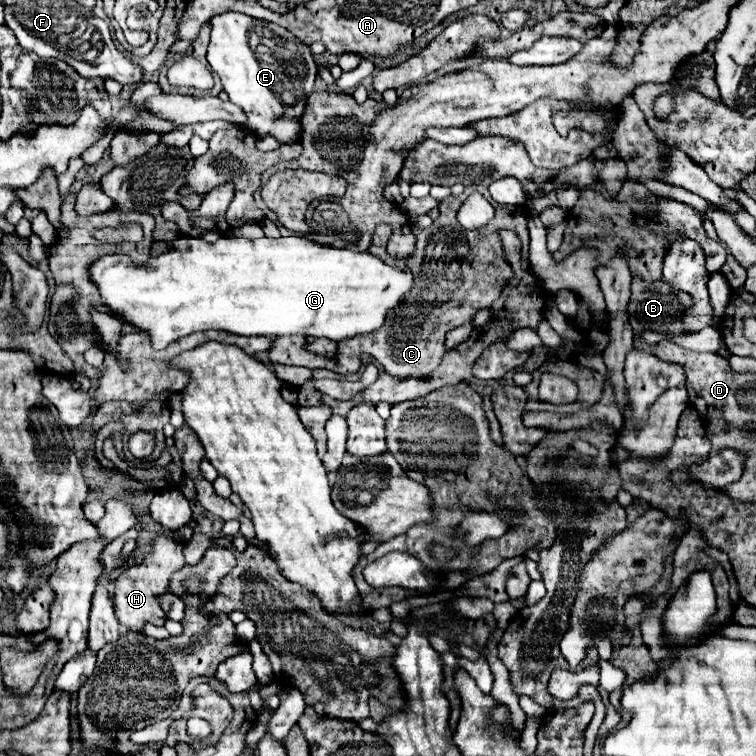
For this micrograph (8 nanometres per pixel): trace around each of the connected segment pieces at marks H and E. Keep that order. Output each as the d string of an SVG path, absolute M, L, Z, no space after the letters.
M157 536L153 552L147 554L143 564L131 566L127 568L119 580L115 582L115 596L113 596L113 604L115 604L115 616L119 620L119 624L127 630L127 632L143 632L143 626L147 622L155 624L155 626L163 626L167 616L163 614L157 598L167 592L169 588L169 580L173 576L173 572L181 570L185 566L185 556L183 556L183 544L175 542L173 538L167 536Z
M225 12L211 18L211 42L207 62L221 78L229 100L247 114L247 128L261 136L273 136L281 144L295 144L301 136L301 116L307 96L313 92L317 64L299 38L283 26Z

